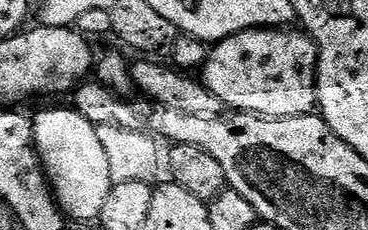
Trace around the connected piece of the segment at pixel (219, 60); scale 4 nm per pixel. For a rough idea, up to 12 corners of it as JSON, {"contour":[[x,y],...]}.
{"contour":[[293,27],[216,42],[200,80],[233,111],[317,109],[317,44]]}

